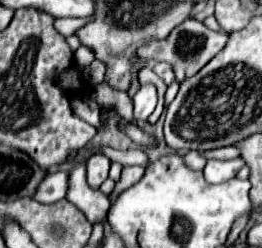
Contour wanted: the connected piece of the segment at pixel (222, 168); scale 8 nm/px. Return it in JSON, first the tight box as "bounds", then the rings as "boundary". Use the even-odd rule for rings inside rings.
{"bounds":[204,158,244,184],"boundary":[[[234,158],[234,160],[208,160],[208,164],[204,168],[204,176],[212,184],[226,182],[226,180],[234,178],[242,166],[244,166],[242,158]]]}

